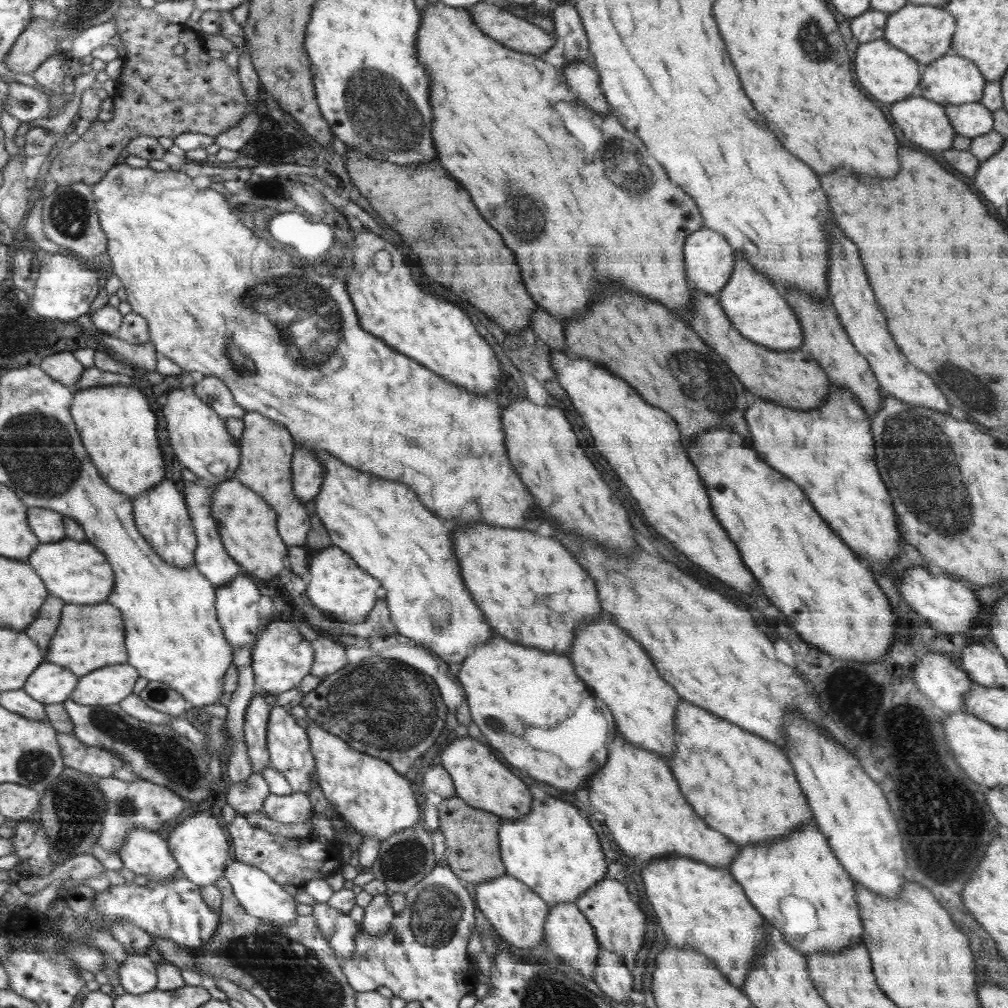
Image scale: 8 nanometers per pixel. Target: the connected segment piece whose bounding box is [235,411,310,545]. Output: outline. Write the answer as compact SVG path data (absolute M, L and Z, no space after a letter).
M248 411L243 417L244 432L238 443L242 457L235 479L256 491L278 515L278 529L284 542L304 544L310 530L310 516L302 501L294 494L291 460L296 449L293 435L280 422L274 422L263 414Z

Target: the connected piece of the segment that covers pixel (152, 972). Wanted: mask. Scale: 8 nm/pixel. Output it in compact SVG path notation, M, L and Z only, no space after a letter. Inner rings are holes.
M128 953L119 962L118 974L118 987L130 994L151 992L158 984L158 966L146 955Z

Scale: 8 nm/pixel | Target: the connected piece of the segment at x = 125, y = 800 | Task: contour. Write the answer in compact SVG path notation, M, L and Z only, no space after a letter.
M100 778L96 782L100 789L104 803L106 803L106 814L103 817L103 828L95 844L101 846L105 851L118 853L123 846L124 839L128 836L128 830L144 827L150 831L157 832L164 828L168 820L174 820L186 806L186 802L176 792L166 786L138 779L134 782L123 782L118 778Z

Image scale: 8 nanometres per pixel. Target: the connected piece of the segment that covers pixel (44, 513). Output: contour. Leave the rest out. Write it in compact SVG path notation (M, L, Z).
M27 507L27 521L40 544L66 538L65 518L62 513L40 507Z

